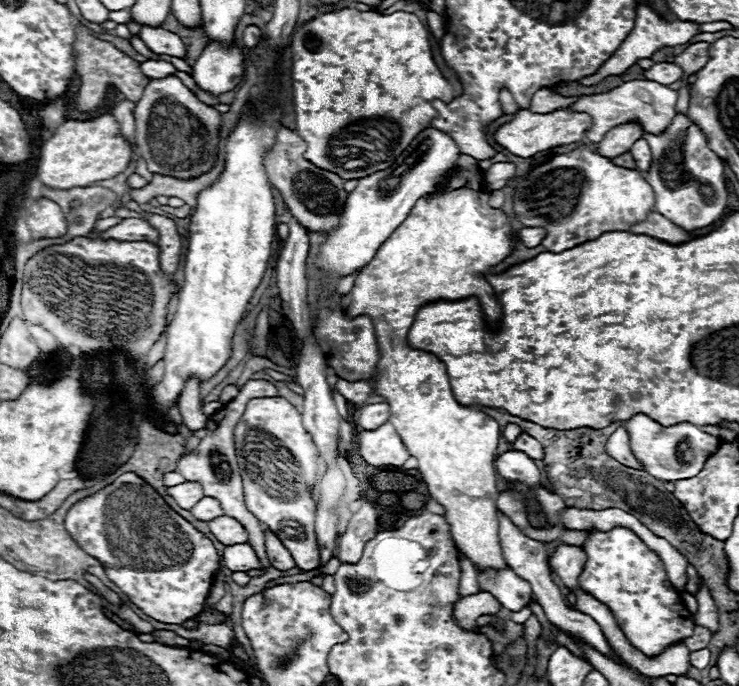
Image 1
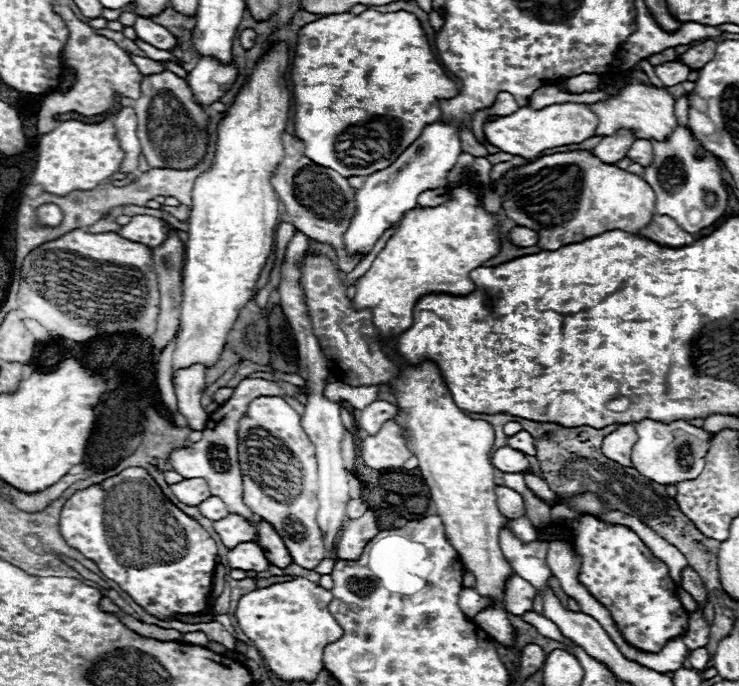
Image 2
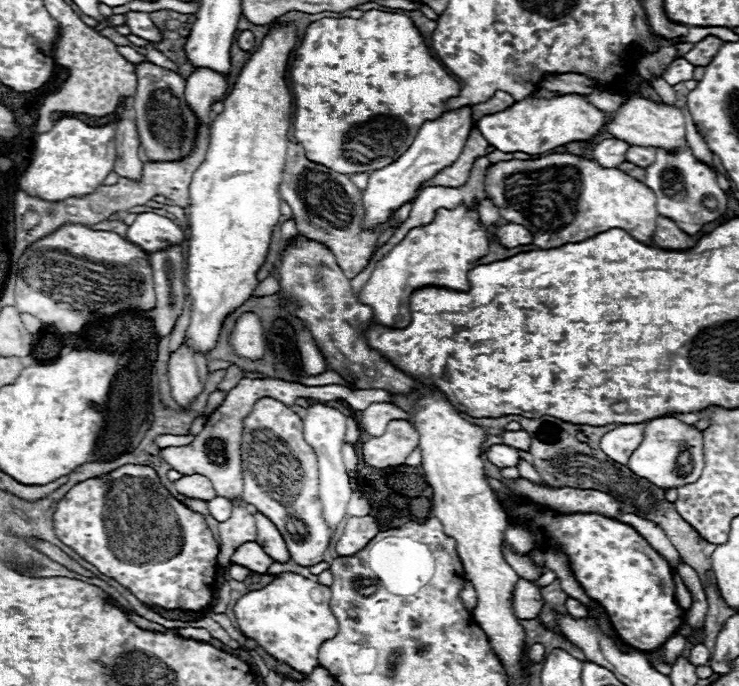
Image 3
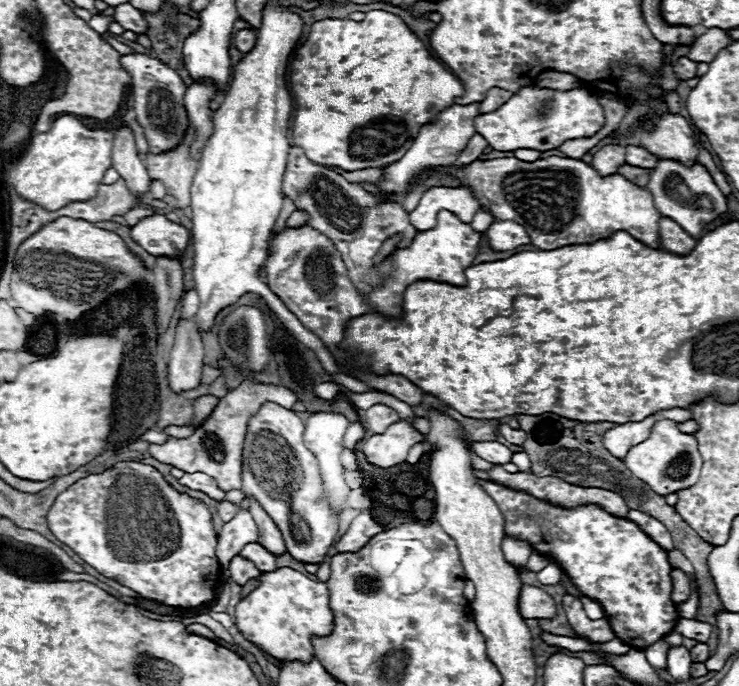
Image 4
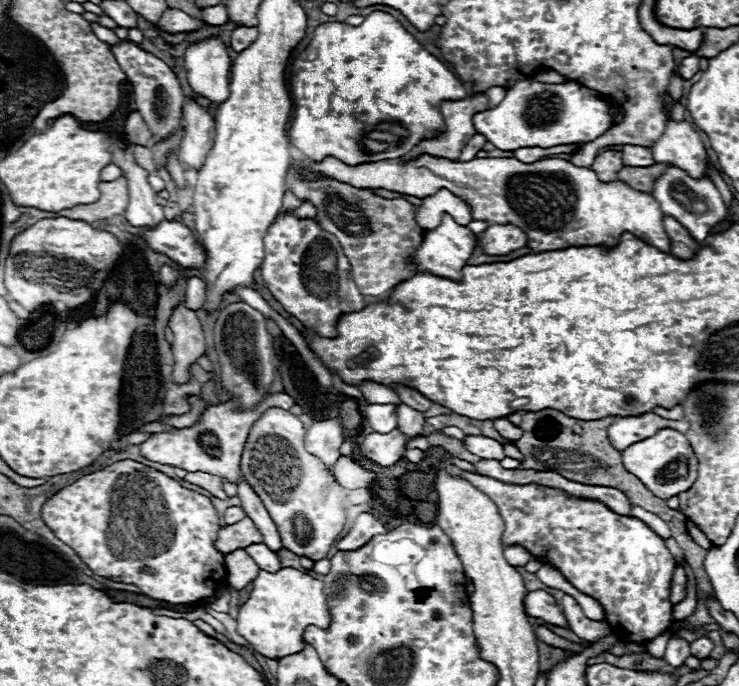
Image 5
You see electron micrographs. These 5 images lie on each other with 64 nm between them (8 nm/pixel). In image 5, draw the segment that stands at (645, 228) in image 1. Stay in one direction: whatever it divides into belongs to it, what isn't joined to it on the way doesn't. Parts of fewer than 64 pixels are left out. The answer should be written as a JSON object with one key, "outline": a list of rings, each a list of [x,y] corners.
{"outline":[[[664,216],[664,230],[670,238],[670,254],[674,254],[676,258],[688,260],[700,248],[700,244],[690,236],[690,232],[670,216]]]}

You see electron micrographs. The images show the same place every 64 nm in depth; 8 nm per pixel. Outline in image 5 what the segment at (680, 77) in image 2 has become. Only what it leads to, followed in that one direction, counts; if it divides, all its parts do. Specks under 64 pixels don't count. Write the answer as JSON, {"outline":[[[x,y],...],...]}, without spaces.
{"outline":[[[688,56],[688,58],[684,58],[684,60],[680,60],[680,64],[678,64],[678,74],[684,78],[684,80],[690,80],[700,68],[698,68],[698,62],[700,62],[700,58],[696,58],[696,56]]]}

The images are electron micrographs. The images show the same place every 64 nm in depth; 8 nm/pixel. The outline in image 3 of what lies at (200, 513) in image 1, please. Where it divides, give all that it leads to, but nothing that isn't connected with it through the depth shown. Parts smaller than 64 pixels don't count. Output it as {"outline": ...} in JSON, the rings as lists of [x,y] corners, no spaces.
{"outline":[[[212,498],[208,500],[208,512],[212,518],[216,518],[218,522],[224,522],[226,518],[230,518],[232,514],[232,504],[226,498]]]}

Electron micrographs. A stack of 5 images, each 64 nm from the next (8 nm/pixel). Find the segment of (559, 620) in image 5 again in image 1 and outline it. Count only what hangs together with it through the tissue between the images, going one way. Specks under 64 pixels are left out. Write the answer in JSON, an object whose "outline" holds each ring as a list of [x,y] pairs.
{"outline":[[[510,568],[504,570],[476,570],[480,588],[490,592],[506,610],[518,612],[530,604],[532,588],[526,580],[516,576]]]}

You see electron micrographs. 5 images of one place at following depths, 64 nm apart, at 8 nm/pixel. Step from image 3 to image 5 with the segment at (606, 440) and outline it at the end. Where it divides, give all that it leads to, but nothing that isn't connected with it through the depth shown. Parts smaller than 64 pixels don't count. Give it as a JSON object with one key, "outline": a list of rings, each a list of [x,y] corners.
{"outline":[[[642,414],[642,416],[630,416],[630,418],[618,418],[610,430],[608,430],[608,440],[614,446],[614,450],[622,452],[626,446],[632,446],[634,442],[640,442],[644,438],[654,436],[660,428],[670,426],[682,434],[690,428],[690,422],[686,420],[664,420],[656,414]]]}

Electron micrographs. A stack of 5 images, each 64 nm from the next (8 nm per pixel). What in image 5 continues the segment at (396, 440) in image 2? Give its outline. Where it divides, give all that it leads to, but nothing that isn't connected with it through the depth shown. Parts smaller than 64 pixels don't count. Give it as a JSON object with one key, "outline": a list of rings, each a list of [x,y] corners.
{"outline":[[[394,428],[388,434],[380,434],[380,432],[372,432],[364,438],[364,442],[360,444],[362,452],[366,458],[370,458],[372,462],[380,464],[380,466],[392,466],[396,464],[400,458],[404,458],[406,454],[406,442],[410,442],[412,438],[404,436],[398,428]]]}

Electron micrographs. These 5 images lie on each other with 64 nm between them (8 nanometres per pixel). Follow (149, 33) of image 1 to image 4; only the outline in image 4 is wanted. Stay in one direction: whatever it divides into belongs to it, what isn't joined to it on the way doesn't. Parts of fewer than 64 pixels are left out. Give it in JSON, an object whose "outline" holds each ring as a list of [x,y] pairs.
{"outline":[[[126,4],[126,6],[116,6],[116,14],[114,14],[116,22],[126,28],[126,30],[132,30],[136,34],[146,34],[148,32],[148,22],[144,20],[142,12],[136,10],[132,4]]]}

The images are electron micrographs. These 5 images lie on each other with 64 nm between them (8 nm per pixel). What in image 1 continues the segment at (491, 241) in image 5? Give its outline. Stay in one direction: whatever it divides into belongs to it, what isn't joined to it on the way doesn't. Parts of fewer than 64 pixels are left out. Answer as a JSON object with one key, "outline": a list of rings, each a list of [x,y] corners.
{"outline":[[[522,228],[522,230],[518,230],[518,240],[528,248],[538,246],[542,242],[542,238],[546,238],[546,230],[542,230],[542,228]]]}

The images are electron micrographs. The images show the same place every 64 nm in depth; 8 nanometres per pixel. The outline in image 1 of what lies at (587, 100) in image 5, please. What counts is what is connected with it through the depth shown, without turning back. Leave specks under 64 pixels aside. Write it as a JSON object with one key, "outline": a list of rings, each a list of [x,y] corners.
{"outline":[[[518,110],[516,118],[512,122],[502,124],[494,138],[500,146],[510,150],[514,156],[522,158],[532,158],[538,152],[556,148],[556,146],[566,146],[572,142],[580,142],[584,138],[584,132],[590,128],[592,118],[584,112],[566,112],[566,110],[554,110],[548,114],[534,114],[530,110]]]}

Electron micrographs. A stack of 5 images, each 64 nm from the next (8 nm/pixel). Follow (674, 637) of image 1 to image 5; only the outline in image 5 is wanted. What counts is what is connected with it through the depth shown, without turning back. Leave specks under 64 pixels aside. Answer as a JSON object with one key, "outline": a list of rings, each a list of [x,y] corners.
{"outline":[[[450,468],[450,474],[464,476],[494,500],[506,526],[502,544],[524,546],[532,556],[552,564],[582,594],[598,600],[620,642],[644,644],[672,626],[670,580],[676,564],[664,540],[644,522],[620,516],[600,502],[570,498],[560,490],[536,484],[504,484],[458,468]]]}

